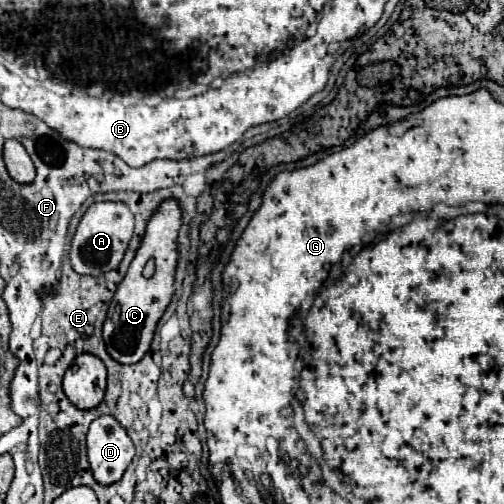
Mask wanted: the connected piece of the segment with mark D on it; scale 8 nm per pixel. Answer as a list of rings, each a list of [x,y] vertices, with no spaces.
[[[99,416],[87,432],[87,458],[95,480],[101,486],[123,478],[135,456],[135,448],[123,426],[113,416]]]

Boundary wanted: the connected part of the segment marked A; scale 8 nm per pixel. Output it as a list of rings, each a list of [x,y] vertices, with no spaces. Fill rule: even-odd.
[[[121,202],[91,204],[87,212],[83,214],[77,226],[77,232],[73,236],[73,242],[71,242],[69,260],[71,260],[73,270],[83,276],[97,276],[97,274],[115,270],[125,256],[131,236],[133,236],[133,214],[125,204]]]

